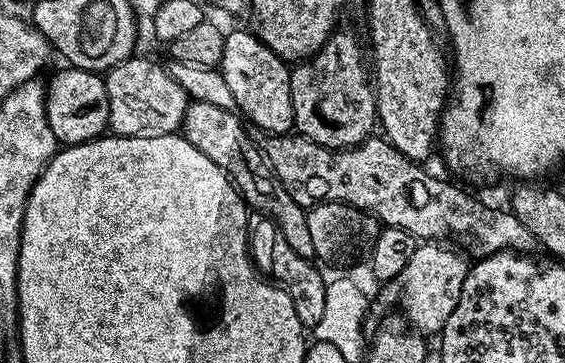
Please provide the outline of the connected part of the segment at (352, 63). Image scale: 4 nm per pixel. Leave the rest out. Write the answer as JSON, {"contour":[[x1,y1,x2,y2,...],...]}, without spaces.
{"contour":[[336,29,323,46,310,58,300,61,291,70,291,95,293,96,294,129,311,142,330,150,350,150,361,143,376,129,375,91,369,81,369,70,363,67,363,50,359,38,351,30]]}

